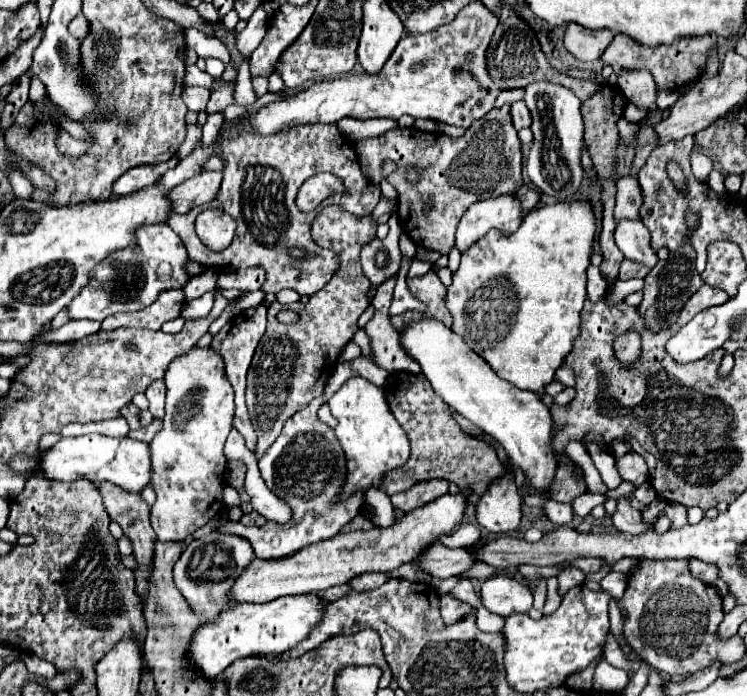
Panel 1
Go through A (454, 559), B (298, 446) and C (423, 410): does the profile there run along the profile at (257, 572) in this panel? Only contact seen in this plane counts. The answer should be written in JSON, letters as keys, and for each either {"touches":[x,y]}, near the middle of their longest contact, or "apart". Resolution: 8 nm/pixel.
{"A":{"touches":[425,548]},"B":{"touches":[297,550]},"C":{"touches":[466,495]}}

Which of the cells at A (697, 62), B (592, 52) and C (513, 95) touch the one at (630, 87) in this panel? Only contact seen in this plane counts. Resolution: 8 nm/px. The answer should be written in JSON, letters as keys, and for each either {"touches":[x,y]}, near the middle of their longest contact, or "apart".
{"A":{"touches":[642,69]},"B":"apart","C":"apart"}

